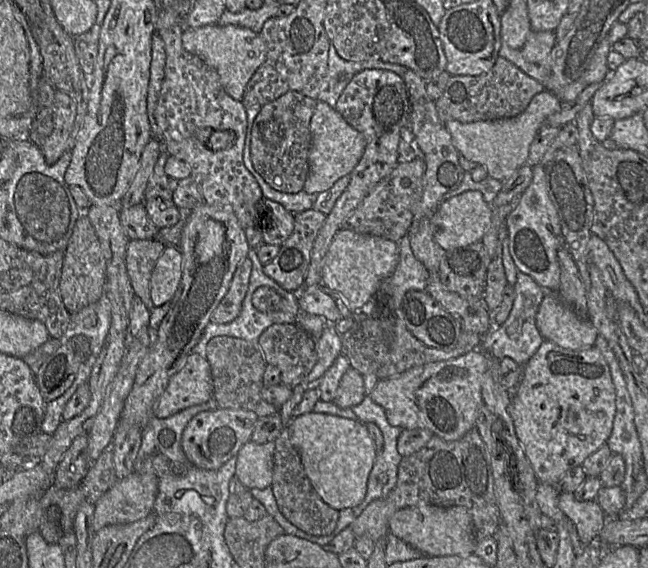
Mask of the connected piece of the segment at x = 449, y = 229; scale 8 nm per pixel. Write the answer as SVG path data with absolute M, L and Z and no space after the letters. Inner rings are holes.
M478 190L465 191L450 197L439 204L431 217L434 239L447 251L482 241L490 228L492 214L492 205L485 201L483 194Z

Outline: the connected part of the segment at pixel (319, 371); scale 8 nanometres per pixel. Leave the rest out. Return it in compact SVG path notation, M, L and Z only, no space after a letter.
M328 322L322 335L315 339L318 361L302 382L317 383L341 354L341 335L335 329L335 322Z

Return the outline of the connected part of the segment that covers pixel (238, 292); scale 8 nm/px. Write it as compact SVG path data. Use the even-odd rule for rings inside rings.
M249 258L238 265L227 294L211 315L211 323L228 324L239 316L249 288L251 270L252 262Z

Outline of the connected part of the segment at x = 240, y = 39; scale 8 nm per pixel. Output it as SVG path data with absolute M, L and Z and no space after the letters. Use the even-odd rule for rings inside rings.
M233 25L186 28L181 39L186 51L198 56L217 71L225 92L238 101L242 100L247 83L267 57L266 41L259 32L248 28Z

